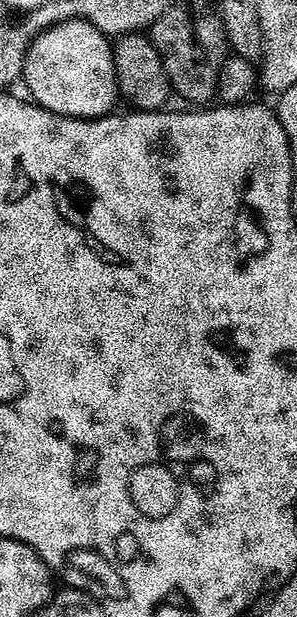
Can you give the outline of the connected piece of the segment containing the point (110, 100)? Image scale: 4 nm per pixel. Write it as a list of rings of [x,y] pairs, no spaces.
[[[82,18],[56,22],[34,38],[25,53],[24,82],[32,101],[65,118],[100,118],[119,102],[110,39]]]

